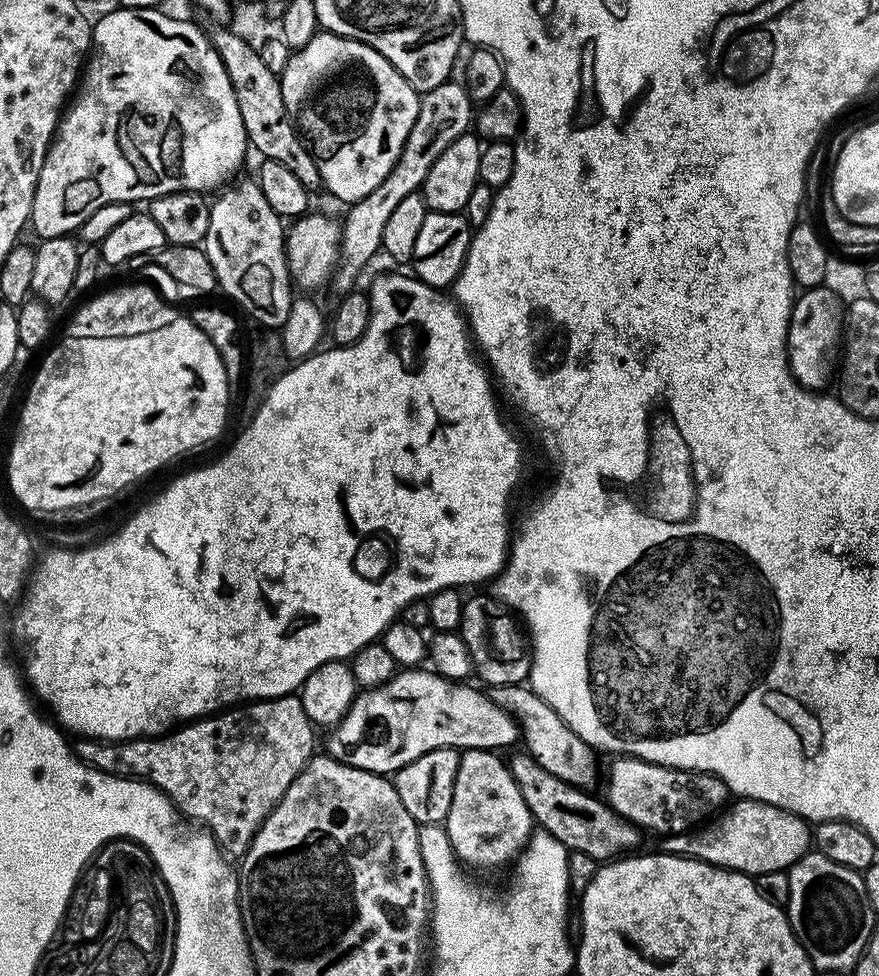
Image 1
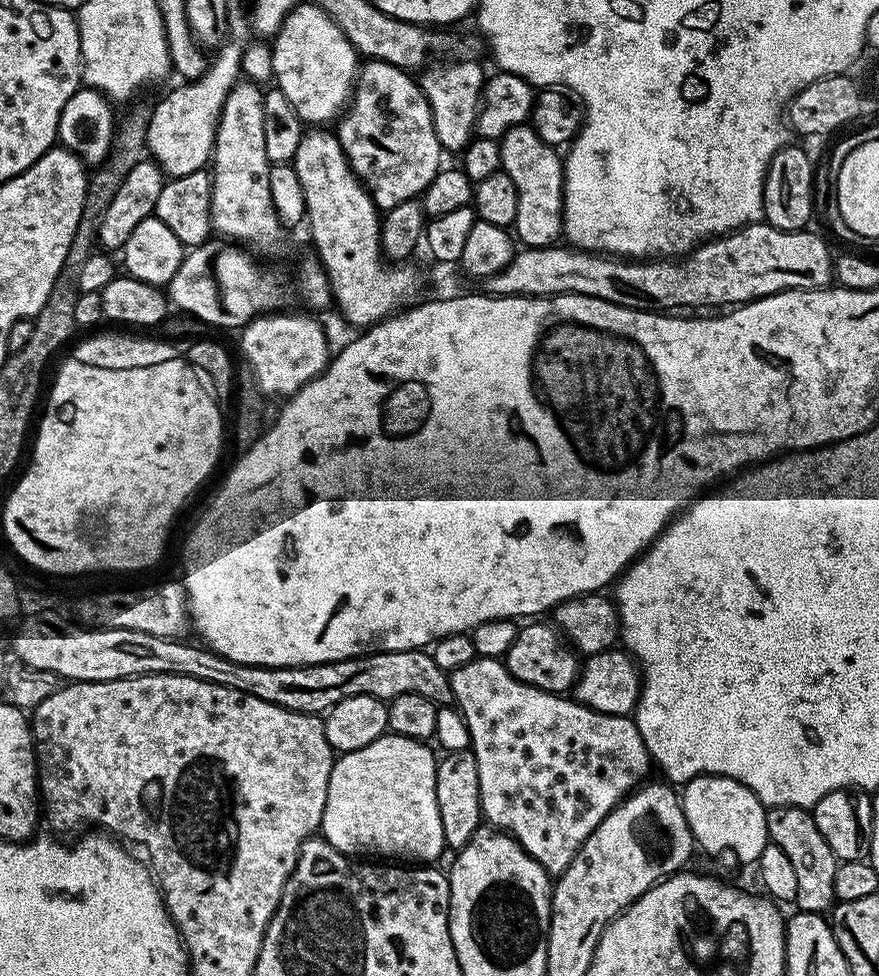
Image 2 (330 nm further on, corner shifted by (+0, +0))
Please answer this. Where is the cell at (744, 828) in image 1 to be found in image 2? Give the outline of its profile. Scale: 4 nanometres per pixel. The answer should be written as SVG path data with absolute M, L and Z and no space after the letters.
M695 776L682 788L684 817L692 831L697 849L704 852L729 852L748 866L755 865L762 850L770 843L766 830L766 806L742 782L725 776Z

